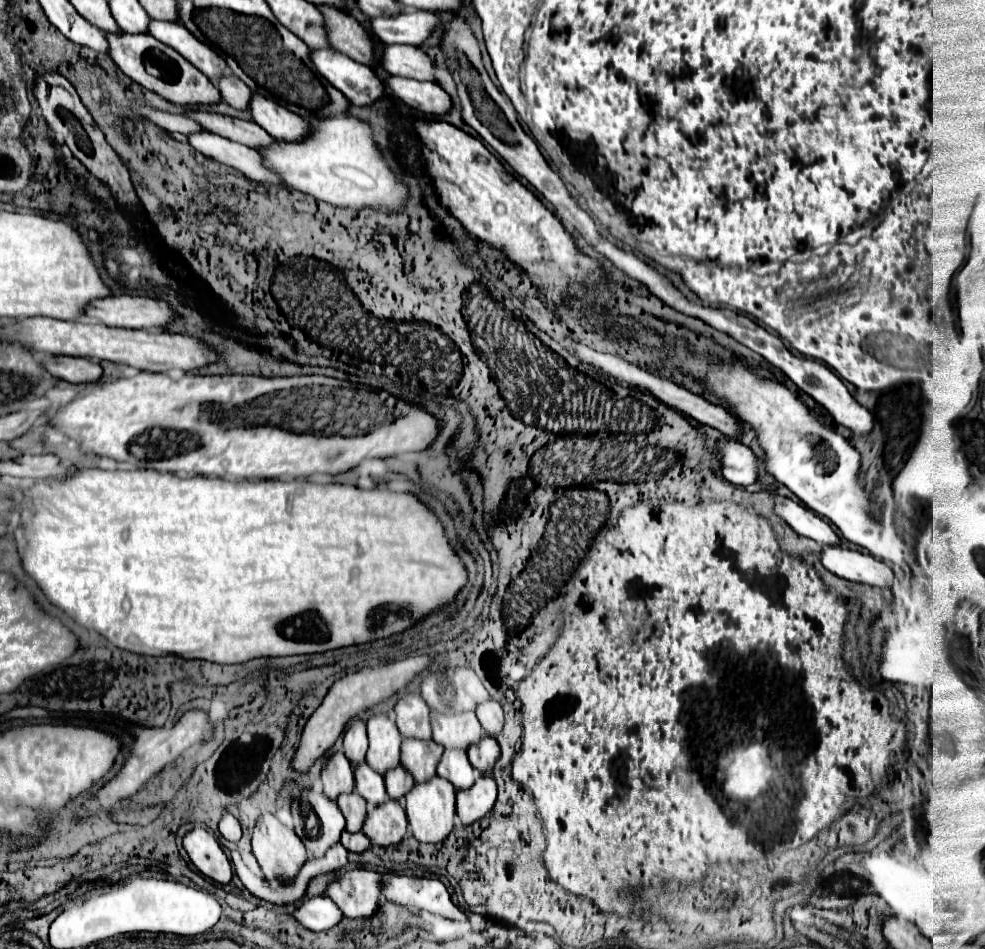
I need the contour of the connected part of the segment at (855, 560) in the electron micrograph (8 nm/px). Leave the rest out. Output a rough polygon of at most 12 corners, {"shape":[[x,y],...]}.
{"shape":[[823,546],[819,560],[851,582],[889,588],[893,572],[871,554]]}

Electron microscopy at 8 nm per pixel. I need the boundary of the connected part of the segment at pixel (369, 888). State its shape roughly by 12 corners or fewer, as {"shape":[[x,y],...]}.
{"shape":[[345,870],[327,884],[347,918],[379,908],[379,872]]}

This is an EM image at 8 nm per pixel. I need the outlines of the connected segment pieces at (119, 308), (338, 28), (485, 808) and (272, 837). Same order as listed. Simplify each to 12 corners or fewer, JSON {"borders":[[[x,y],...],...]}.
{"borders":[[[121,294],[89,302],[83,316],[109,328],[159,330],[163,300]],[[317,4],[329,44],[373,64],[365,28],[335,6]],[[493,776],[457,790],[465,826],[483,818],[497,800]],[[271,814],[251,844],[265,878],[293,880],[307,852]]]}

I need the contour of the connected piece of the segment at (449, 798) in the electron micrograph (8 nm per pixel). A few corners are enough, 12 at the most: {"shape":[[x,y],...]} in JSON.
{"shape":[[433,776],[405,794],[419,842],[453,830],[455,788]]}

